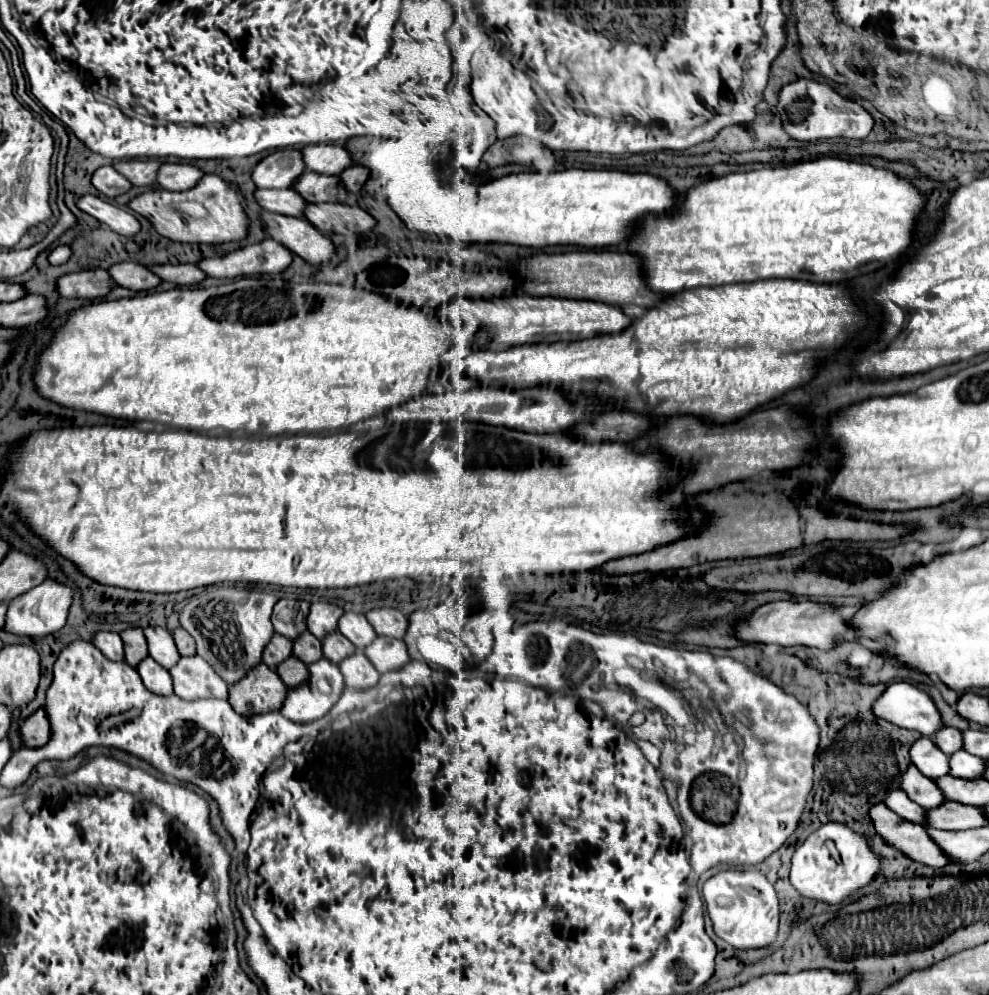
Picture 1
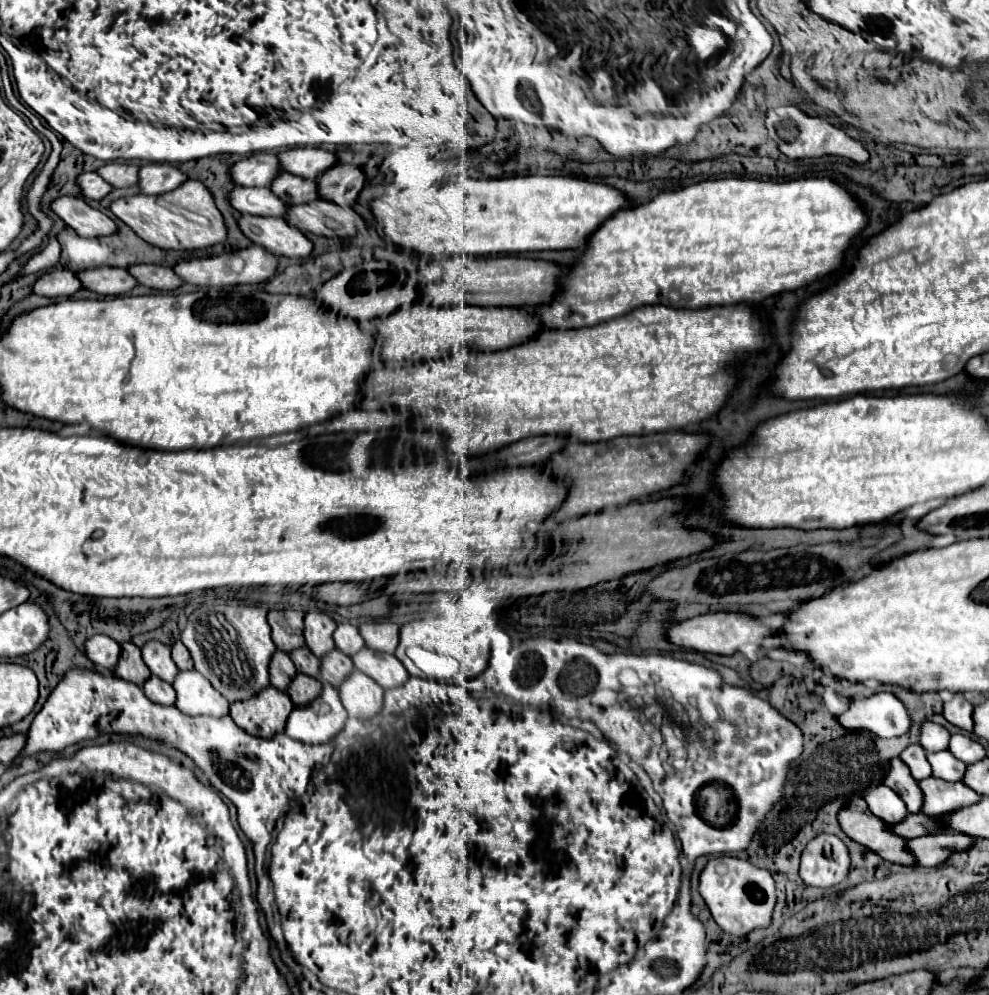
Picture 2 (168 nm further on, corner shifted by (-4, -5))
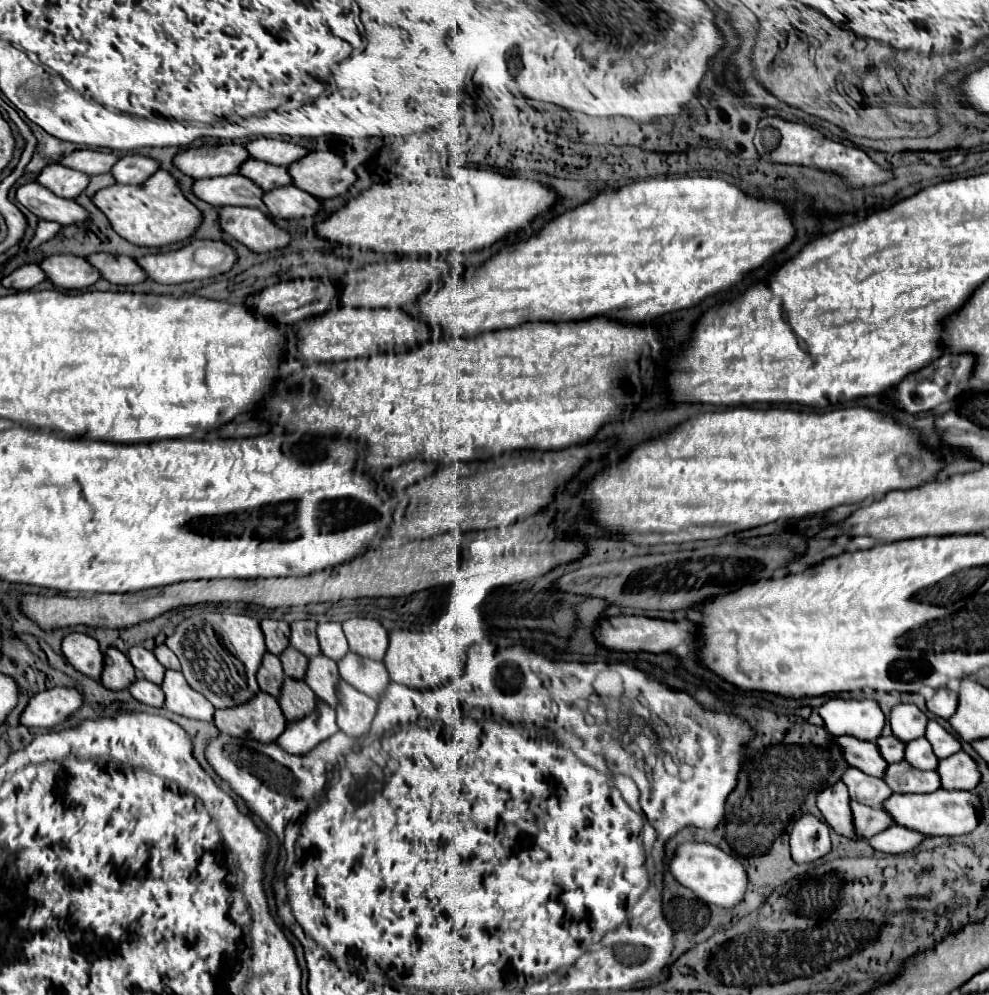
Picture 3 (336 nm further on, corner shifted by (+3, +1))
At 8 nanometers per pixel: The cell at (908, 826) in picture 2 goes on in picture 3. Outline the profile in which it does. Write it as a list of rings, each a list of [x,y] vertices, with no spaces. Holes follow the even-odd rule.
[[[851,803],[851,809],[853,809],[855,829],[865,839],[869,839],[871,835],[877,835],[879,831],[885,831],[891,825],[895,825],[895,821],[891,819],[891,815],[885,809],[871,809],[871,807],[861,805],[861,803]]]

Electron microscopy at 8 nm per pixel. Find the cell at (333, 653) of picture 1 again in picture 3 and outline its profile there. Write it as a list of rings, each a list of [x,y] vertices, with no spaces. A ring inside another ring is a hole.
[[[317,655],[309,659],[309,671],[305,675],[305,683],[313,689],[313,693],[329,705],[337,705],[337,681],[339,681],[339,667],[327,655]]]

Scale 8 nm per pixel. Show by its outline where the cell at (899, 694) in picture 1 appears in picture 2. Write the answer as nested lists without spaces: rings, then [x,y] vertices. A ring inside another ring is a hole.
[[[876,693],[864,699],[854,699],[836,719],[844,729],[866,729],[880,739],[904,735],[910,727],[906,707],[892,693]]]

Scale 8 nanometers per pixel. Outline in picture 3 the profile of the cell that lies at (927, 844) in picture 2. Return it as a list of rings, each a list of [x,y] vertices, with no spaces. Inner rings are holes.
[[[889,827],[887,831],[875,835],[869,839],[869,845],[875,851],[881,853],[889,853],[889,855],[899,855],[899,853],[907,853],[911,849],[915,849],[917,845],[921,845],[921,841],[927,839],[925,835],[921,835],[919,831],[911,831],[907,827]]]

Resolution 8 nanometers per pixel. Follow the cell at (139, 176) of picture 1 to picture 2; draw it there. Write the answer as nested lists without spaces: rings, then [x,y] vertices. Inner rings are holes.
[[[106,163],[96,173],[112,187],[130,187],[138,183],[138,167],[130,163]]]

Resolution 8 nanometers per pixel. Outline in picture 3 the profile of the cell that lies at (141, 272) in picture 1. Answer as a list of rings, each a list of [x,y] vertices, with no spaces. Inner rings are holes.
[[[51,255],[41,261],[41,269],[51,283],[65,289],[87,289],[103,279],[87,259],[77,255]]]

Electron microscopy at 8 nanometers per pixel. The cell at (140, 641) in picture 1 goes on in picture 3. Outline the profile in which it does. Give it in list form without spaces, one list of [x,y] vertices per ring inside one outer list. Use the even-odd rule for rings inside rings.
[[[109,647],[105,651],[105,667],[103,667],[101,683],[111,691],[119,691],[119,689],[127,689],[133,681],[135,681],[135,669],[131,667],[127,655],[115,651],[115,647],[113,649]]]

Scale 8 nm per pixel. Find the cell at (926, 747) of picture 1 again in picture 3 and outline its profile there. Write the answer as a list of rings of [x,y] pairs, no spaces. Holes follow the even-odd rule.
[[[895,735],[879,737],[877,743],[879,743],[879,751],[887,759],[887,763],[903,761],[903,743],[899,739],[895,739]]]

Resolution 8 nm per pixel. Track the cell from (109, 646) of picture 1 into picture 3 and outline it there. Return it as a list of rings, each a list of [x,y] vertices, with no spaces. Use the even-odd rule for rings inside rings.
[[[69,633],[63,639],[61,651],[65,653],[67,661],[81,671],[83,675],[99,681],[103,671],[103,653],[99,649],[99,643],[91,635],[85,633]]]

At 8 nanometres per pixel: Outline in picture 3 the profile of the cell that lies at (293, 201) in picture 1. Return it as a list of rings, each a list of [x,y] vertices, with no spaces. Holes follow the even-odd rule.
[[[243,175],[211,177],[199,179],[193,185],[193,191],[199,199],[221,207],[221,205],[241,205],[241,207],[259,207],[263,209],[263,191],[251,179]]]

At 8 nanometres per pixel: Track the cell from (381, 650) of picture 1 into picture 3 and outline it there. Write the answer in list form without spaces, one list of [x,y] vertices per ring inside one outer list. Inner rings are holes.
[[[351,651],[337,665],[341,679],[345,679],[347,683],[351,683],[353,687],[357,687],[373,699],[377,699],[391,681],[381,661],[363,659],[361,655],[355,655]]]

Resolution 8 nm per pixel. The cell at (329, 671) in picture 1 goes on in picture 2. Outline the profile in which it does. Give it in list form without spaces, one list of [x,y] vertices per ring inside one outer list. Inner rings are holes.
[[[324,683],[318,699],[304,709],[294,709],[288,717],[286,735],[308,745],[322,745],[332,741],[348,719],[348,713],[338,697],[336,689]]]

